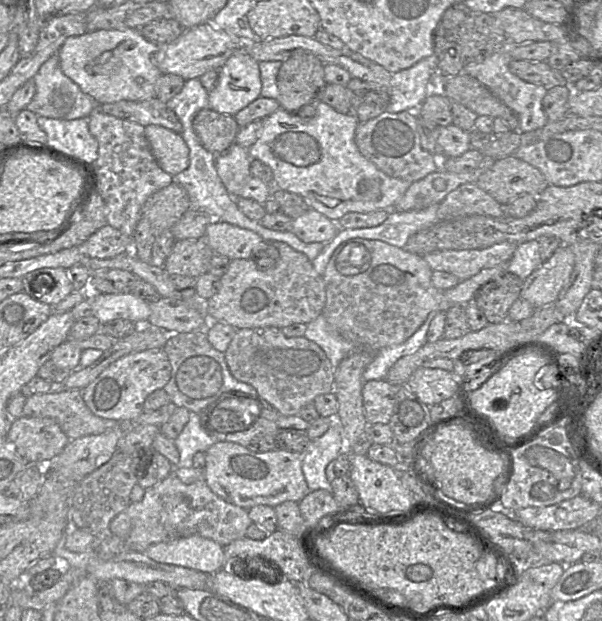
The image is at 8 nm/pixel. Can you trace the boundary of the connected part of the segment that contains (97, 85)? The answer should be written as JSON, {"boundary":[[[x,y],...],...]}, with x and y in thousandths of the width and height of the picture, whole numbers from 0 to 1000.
{"boundary":[[[231,45],[158,48],[136,56],[113,60],[96,82],[103,116],[125,132],[133,143],[151,155],[161,167],[201,161],[231,163],[259,158],[257,135],[269,121],[259,105],[264,74],[238,60]]]}

